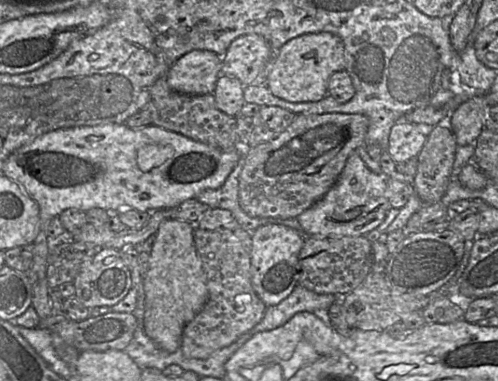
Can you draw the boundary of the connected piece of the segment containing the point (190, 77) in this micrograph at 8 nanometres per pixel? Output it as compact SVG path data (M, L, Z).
M194 50L169 68L165 79L170 88L185 95L213 94L222 74L222 56L208 50Z

